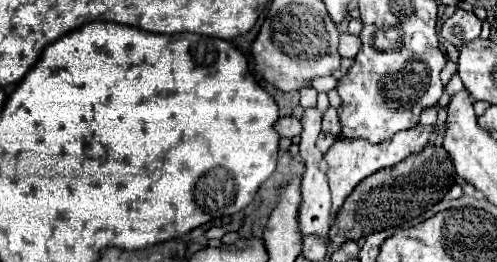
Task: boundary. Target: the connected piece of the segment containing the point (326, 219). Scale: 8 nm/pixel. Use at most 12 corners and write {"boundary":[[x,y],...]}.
{"boundary":[[304,112],[300,155],[306,171],[298,226],[328,240],[330,190],[314,142],[322,116]]}

